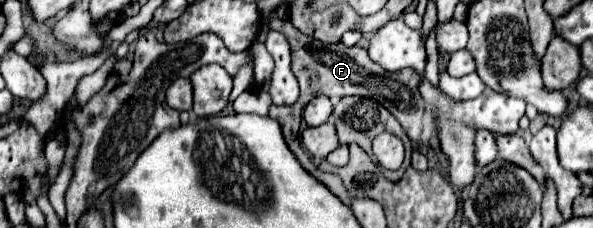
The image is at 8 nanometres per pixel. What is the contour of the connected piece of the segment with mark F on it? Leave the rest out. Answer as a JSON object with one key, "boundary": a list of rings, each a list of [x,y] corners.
{"boundary":[[[274,16],[274,20],[270,22],[272,30],[282,32],[290,46],[292,46],[292,72],[298,78],[300,84],[300,98],[296,104],[292,106],[270,106],[270,116],[274,120],[280,122],[282,126],[282,134],[284,140],[288,144],[288,148],[294,152],[294,156],[298,158],[298,162],[314,176],[318,178],[322,184],[326,184],[330,188],[330,192],[334,192],[344,204],[348,204],[348,192],[342,184],[342,180],[334,174],[324,174],[320,172],[312,162],[308,152],[302,148],[300,140],[298,140],[298,126],[300,126],[300,112],[302,108],[318,94],[328,96],[328,98],[342,98],[342,96],[366,96],[372,98],[376,102],[380,102],[386,110],[390,110],[390,114],[394,114],[394,118],[402,124],[402,128],[406,130],[406,134],[410,136],[410,140],[420,146],[420,134],[422,134],[422,118],[424,118],[424,100],[418,94],[418,84],[422,82],[422,76],[418,76],[412,68],[402,68],[402,72],[386,72],[380,64],[374,64],[366,52],[366,48],[362,46],[344,46],[342,42],[338,44],[322,44],[306,34],[302,34],[300,30],[296,30],[292,26],[292,22],[280,20],[278,16]]]}

